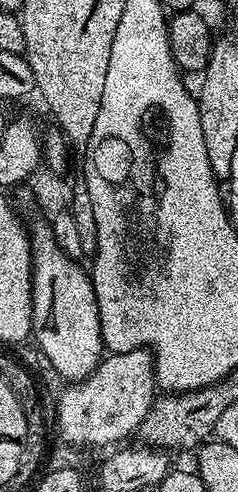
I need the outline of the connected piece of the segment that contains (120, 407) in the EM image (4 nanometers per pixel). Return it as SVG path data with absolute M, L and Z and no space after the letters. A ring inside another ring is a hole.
M146 349L111 353L99 360L89 378L64 387L67 388L59 399L59 431L64 441L75 447L110 448L134 436L155 403L155 359Z

